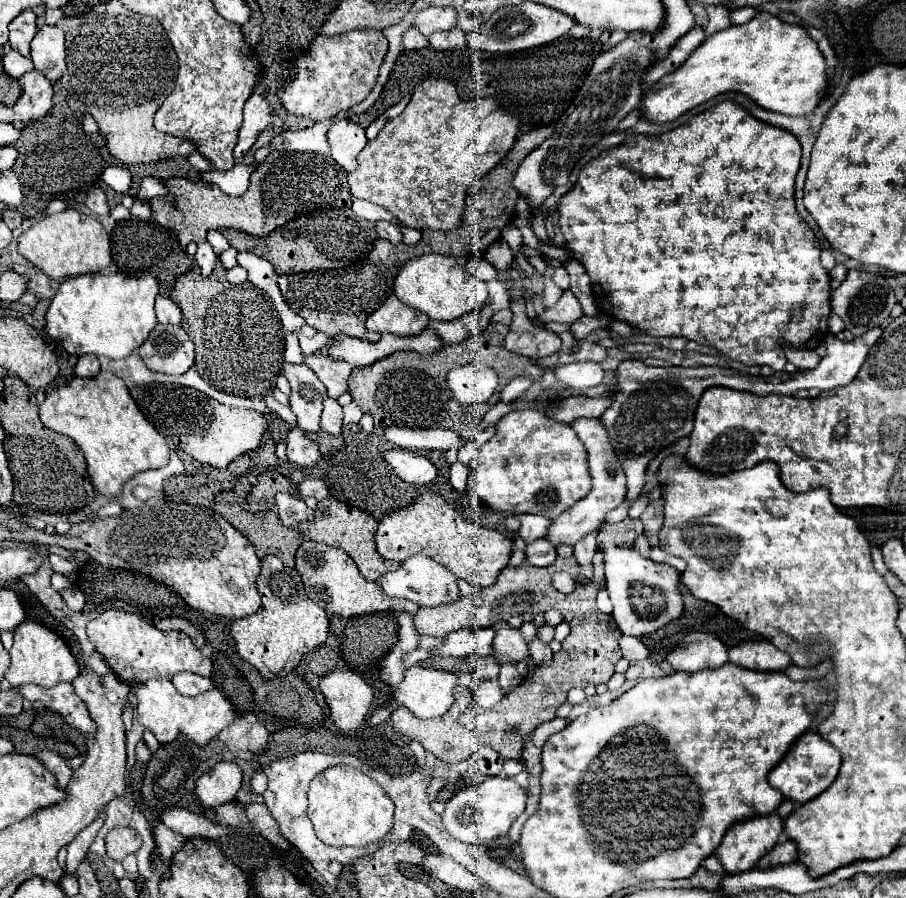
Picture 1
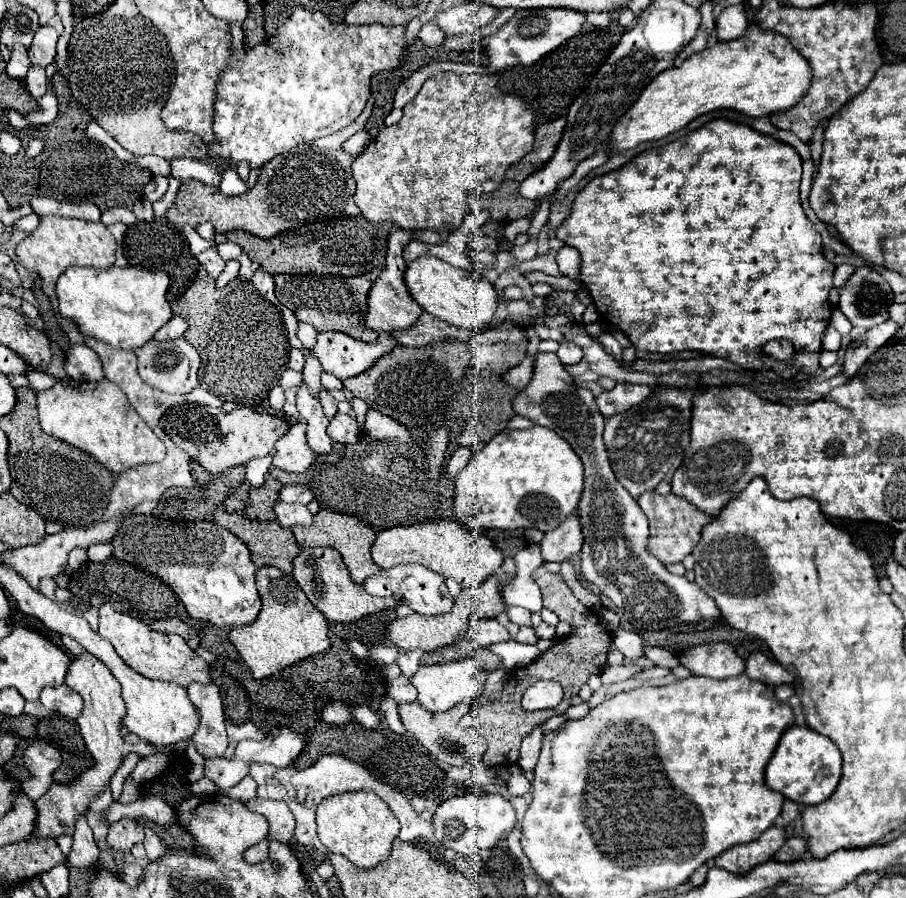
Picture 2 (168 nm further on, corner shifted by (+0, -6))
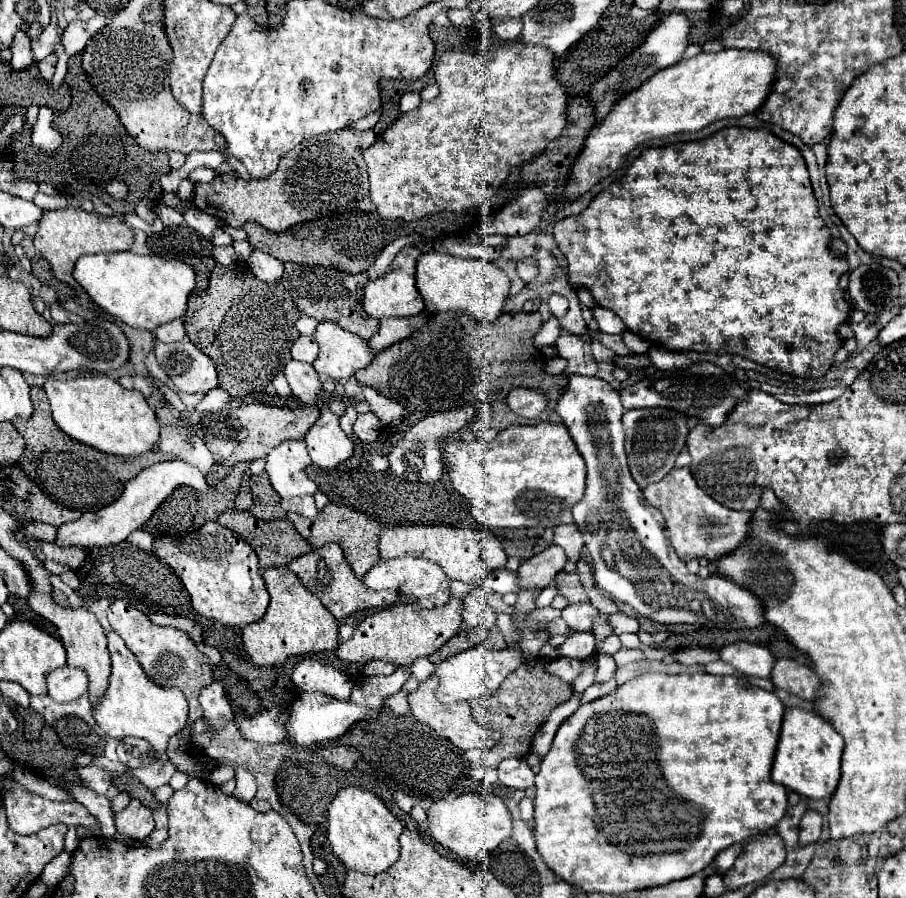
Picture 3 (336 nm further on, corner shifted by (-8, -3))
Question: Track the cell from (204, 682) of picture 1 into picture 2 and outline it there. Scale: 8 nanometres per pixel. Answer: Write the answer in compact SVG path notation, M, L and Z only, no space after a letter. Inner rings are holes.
M192 683L188 687L188 697L198 709L200 721L198 731L192 737L196 751L202 757L220 757L228 747L226 729L220 729L226 721L220 691L214 683L200 685Z

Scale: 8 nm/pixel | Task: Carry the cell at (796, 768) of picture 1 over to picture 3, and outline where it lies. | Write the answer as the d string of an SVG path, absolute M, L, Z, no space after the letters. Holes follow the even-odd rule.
M786 708L772 766L772 780L806 798L830 798L840 780L842 750L844 738L832 728L828 720L820 718L814 710L808 712L802 708Z

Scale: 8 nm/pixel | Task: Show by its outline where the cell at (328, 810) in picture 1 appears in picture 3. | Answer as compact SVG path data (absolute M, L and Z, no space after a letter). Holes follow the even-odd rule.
M348 786L342 788L328 806L328 840L334 854L346 864L346 868L376 874L386 872L400 858L400 834L404 826L388 810L388 806L372 792Z

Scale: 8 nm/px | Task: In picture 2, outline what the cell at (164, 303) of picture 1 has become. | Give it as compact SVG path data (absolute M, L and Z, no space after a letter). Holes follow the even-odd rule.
M174 315L164 327L160 327L160 331L154 335L156 341L168 341L168 339L176 339L182 337L186 331L186 319Z

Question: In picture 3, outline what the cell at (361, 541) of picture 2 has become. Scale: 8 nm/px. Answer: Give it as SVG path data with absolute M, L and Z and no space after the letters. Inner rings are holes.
M326 504L324 510L320 510L320 514L318 514L318 518L314 522L308 520L308 518L300 518L296 514L290 514L290 518L296 524L300 534L334 534L334 542L336 544L340 542L340 546L342 546L342 550L346 554L346 560L350 562L354 574L360 580L380 560L380 554L378 554L378 534L380 534L382 526L376 520L370 520L362 512L344 508L344 506L336 506L336 504Z

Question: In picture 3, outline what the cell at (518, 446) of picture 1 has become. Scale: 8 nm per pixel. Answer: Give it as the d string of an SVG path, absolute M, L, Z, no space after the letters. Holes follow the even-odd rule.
M560 422L514 424L492 442L450 440L444 456L453 487L470 502L478 523L489 529L572 524L572 506L586 486L584 458Z

